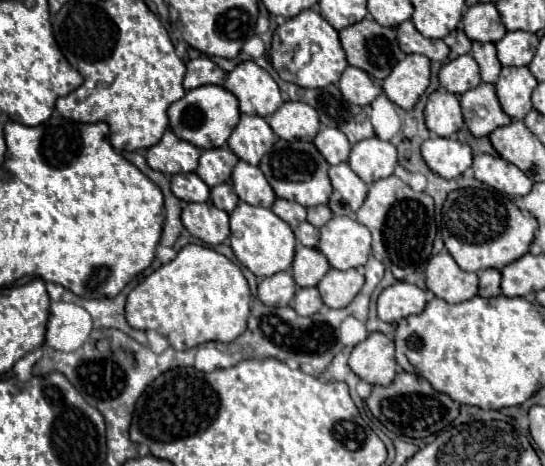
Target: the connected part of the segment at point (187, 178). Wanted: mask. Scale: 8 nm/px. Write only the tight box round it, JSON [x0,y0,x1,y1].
[171,173,209,201]

